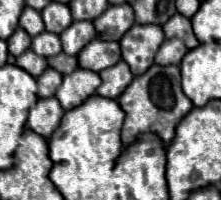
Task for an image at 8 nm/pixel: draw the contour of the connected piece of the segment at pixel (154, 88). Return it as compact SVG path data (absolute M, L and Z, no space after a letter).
M151 65L143 75L137 75L133 83L119 95L119 107L125 111L125 123L121 131L123 145L129 145L143 133L155 133L165 145L171 143L177 123L191 111L193 103L181 89L181 75L177 65Z

